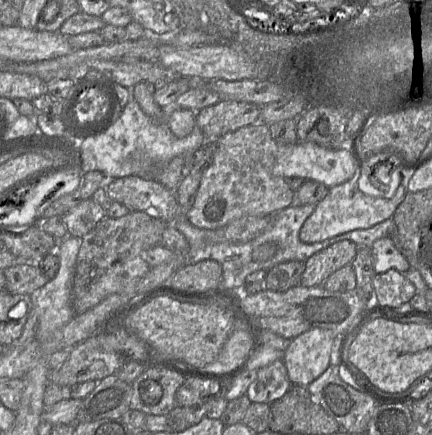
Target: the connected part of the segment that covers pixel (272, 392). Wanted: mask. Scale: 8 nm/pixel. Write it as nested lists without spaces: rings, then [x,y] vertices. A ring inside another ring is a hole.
[[[282,359],[258,369],[256,379],[249,385],[246,395],[251,402],[271,404],[281,398],[292,386]]]

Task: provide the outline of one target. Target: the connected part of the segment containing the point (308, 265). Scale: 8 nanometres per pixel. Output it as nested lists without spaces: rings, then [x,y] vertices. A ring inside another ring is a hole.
[[[344,240],[315,253],[305,261],[300,286],[321,286],[335,271],[351,264],[357,252],[355,243]]]

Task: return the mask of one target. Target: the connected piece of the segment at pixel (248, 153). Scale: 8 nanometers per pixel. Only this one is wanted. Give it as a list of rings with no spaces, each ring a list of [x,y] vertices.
[[[256,122],[254,124],[247,125],[235,131],[229,132],[216,141],[207,142],[216,142],[216,154],[214,156],[212,164],[202,171],[202,178],[199,185],[199,189],[196,194],[195,202],[192,208],[187,213],[187,219],[190,224],[200,229],[216,230],[224,227],[225,225],[237,218],[243,216],[271,216],[272,214],[275,214],[278,211],[288,208],[295,203],[295,192],[293,192],[286,184],[285,178],[277,177],[272,174],[272,168],[277,160],[279,145],[272,138],[269,130],[269,125],[263,122]]]

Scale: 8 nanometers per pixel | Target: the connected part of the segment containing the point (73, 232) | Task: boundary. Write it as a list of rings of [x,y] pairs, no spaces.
[[[89,198],[68,211],[62,220],[69,236],[82,238],[105,217],[106,211],[93,198]]]

